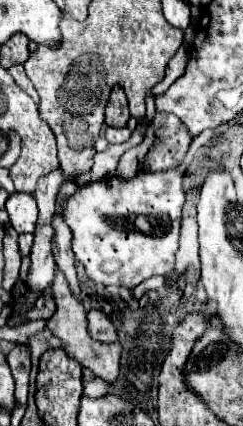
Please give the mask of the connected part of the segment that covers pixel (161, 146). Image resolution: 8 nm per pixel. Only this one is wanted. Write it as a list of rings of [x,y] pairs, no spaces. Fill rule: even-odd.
[[[157,113],[155,115],[155,141],[145,157],[145,169],[147,171],[163,171],[173,169],[177,163],[183,161],[191,137],[181,127],[181,121],[175,115],[169,113]]]

